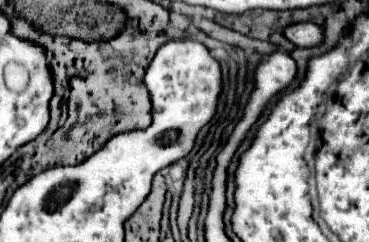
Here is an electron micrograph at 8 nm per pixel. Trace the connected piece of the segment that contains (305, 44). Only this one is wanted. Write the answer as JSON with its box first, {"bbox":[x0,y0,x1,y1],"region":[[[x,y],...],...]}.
{"bbox":[285,22,325,48],"region":[[[303,22],[303,24],[293,24],[285,28],[285,36],[301,46],[301,48],[311,48],[311,46],[319,46],[325,40],[325,32],[321,26],[313,24],[313,22]]]}

